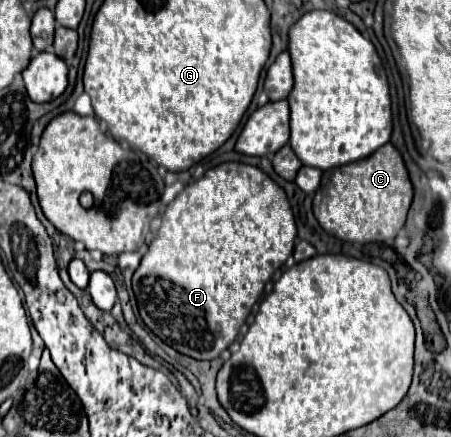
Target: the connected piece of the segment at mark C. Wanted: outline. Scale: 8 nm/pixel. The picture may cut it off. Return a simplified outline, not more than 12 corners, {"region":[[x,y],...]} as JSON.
{"region":[[385,144],[323,172],[313,196],[339,240],[385,242],[403,228],[413,186]]}

